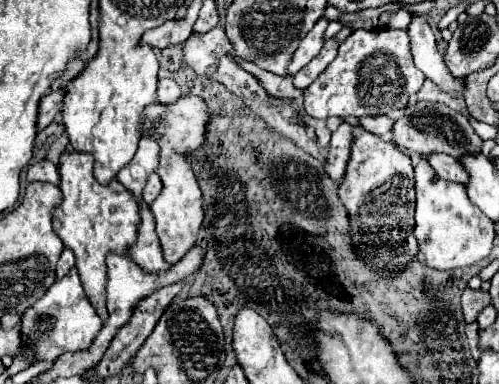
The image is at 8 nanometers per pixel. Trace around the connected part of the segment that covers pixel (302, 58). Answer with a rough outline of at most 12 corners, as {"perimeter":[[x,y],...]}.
{"perimeter":[[324,18],[306,34],[288,64],[286,76],[296,76],[320,52]]}

